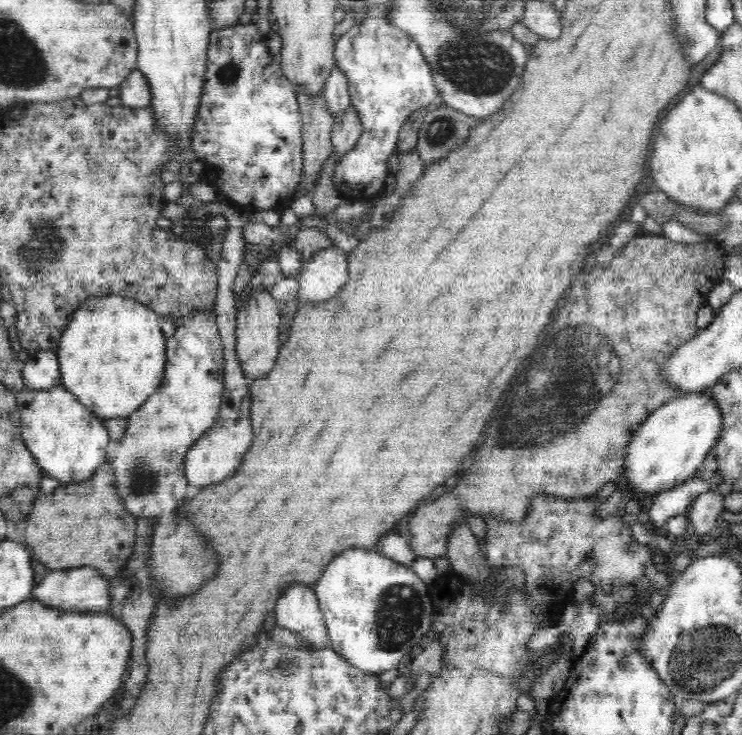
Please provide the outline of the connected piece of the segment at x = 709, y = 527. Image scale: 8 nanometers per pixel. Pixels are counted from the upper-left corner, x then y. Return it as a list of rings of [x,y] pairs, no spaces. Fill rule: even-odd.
[[[714,490],[699,494],[691,504],[689,510],[689,524],[691,533],[699,536],[708,536],[715,530],[716,520],[725,510],[724,495],[715,493]]]

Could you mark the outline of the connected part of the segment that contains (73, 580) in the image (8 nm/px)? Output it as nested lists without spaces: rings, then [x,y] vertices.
[[[76,568],[68,574],[64,570],[54,570],[44,576],[40,584],[34,584],[32,597],[48,607],[58,610],[74,611],[109,611],[110,606],[110,580],[100,576],[92,568]]]

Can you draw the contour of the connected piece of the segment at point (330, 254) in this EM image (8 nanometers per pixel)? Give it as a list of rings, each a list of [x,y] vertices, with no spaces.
[[[330,246],[319,250],[297,276],[300,305],[324,303],[334,298],[349,279],[349,257],[341,248]]]

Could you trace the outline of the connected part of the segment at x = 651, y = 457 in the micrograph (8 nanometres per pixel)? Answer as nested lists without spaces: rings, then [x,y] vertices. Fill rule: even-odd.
[[[707,389],[698,393],[686,393],[676,396],[666,404],[659,406],[652,414],[640,425],[636,434],[630,438],[629,446],[625,448],[626,455],[626,478],[632,484],[630,488],[634,492],[664,492],[674,488],[674,486],[694,477],[700,470],[702,462],[710,454],[710,450],[716,445],[720,438],[720,409],[713,404],[712,397],[709,396]]]

